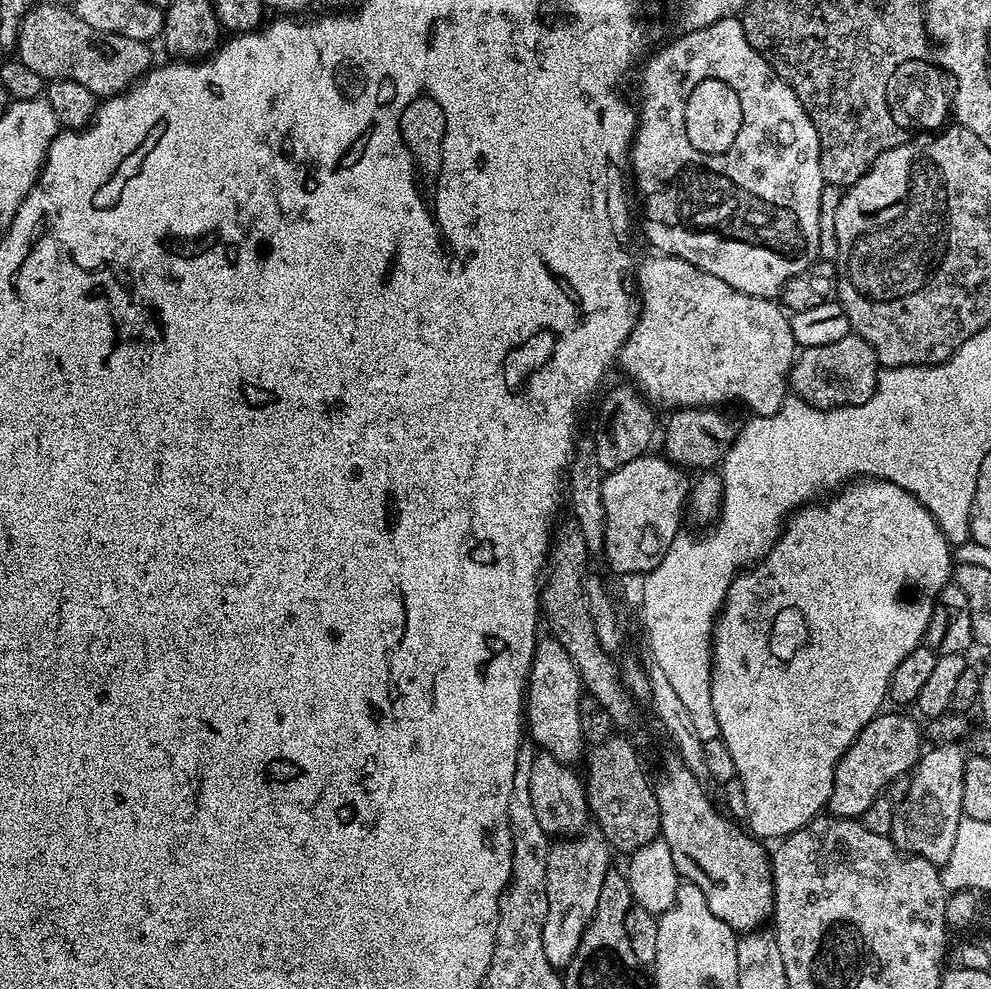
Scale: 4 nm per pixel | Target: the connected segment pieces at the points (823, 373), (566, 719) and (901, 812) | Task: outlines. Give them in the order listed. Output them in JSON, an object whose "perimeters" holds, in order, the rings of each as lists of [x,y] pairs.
{"perimeters":[[[[850,334],[829,345],[801,349],[789,372],[789,387],[815,408],[844,408],[866,402],[876,389],[879,373],[874,350],[861,336]]],[[[551,636],[539,639],[535,658],[531,662],[531,673],[526,681],[526,730],[541,751],[567,764],[577,763],[576,760],[581,759],[586,750],[580,714],[583,696],[583,684],[570,654]]],[[[940,742],[937,743],[937,748],[932,748],[921,755],[914,771],[911,773],[912,781],[910,782],[910,790],[906,790],[906,798],[902,798],[902,802],[894,810],[894,822],[892,823],[891,837],[892,841],[896,843],[897,848],[901,852],[910,856],[921,856],[930,861],[931,864],[943,866],[950,858],[950,850],[954,850],[954,834],[958,834],[958,822],[964,816],[964,765],[966,763],[966,752],[963,752],[956,742]]]]}

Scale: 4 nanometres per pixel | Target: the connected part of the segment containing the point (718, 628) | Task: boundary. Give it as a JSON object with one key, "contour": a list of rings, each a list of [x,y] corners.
{"contour":[[[860,478],[829,496],[832,497],[825,504],[813,502],[793,512],[776,540],[776,545],[755,564],[737,572],[712,629],[710,702],[714,704],[719,738],[724,741],[730,757],[733,758],[735,779],[740,780],[742,790],[746,790],[747,827],[751,835],[765,841],[775,841],[790,835],[827,809],[828,799],[834,788],[834,774],[842,754],[846,754],[860,731],[874,717],[880,715],[885,707],[894,669],[898,667],[898,662],[902,662],[902,658],[906,658],[906,654],[910,654],[910,650],[921,647],[928,625],[932,622],[932,613],[940,599],[940,591],[950,583],[954,572],[953,549],[938,522],[930,514],[930,510],[926,510],[926,506],[922,506],[922,502],[914,498],[914,494],[902,490],[902,486],[894,486],[885,480]]]}

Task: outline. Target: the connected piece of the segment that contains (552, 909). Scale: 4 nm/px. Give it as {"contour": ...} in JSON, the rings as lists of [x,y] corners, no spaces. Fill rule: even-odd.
{"contour":[[[595,831],[588,832],[585,836],[573,835],[571,838],[560,838],[551,845],[546,858],[546,922],[542,926],[542,950],[546,950],[546,958],[550,966],[557,970],[567,968],[568,963],[574,958],[578,946],[582,942],[582,934],[588,929],[588,924],[594,918],[594,906],[598,906],[598,893],[602,891],[602,878],[610,871],[608,855],[610,849],[607,840]]]}

